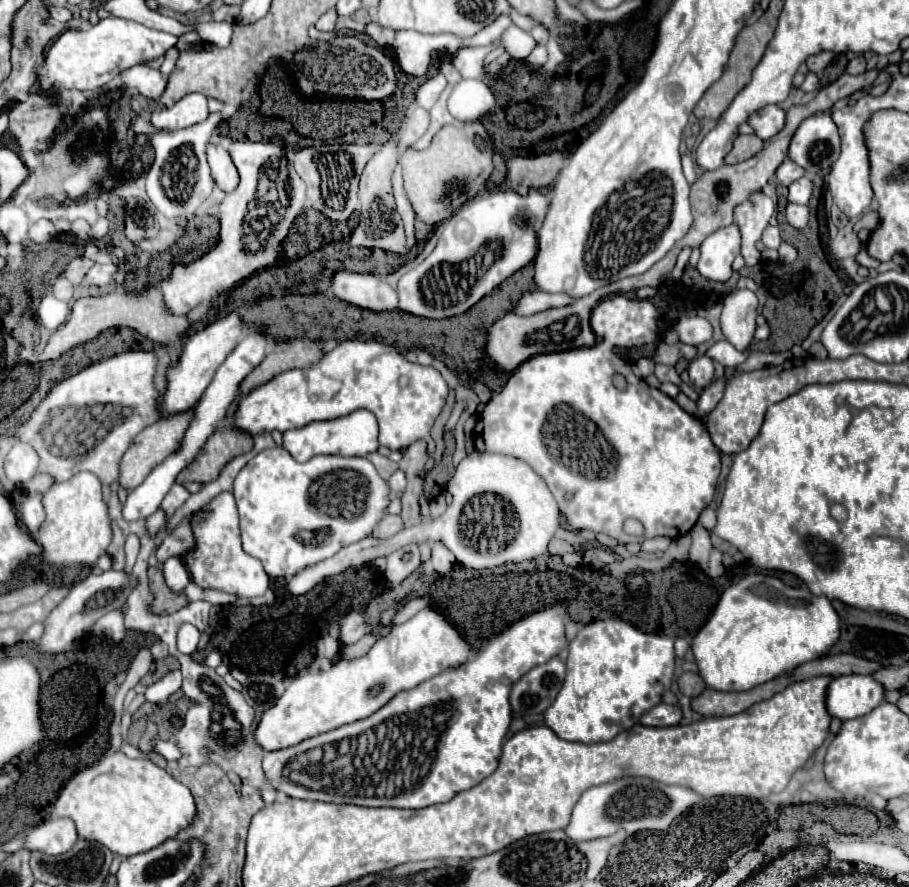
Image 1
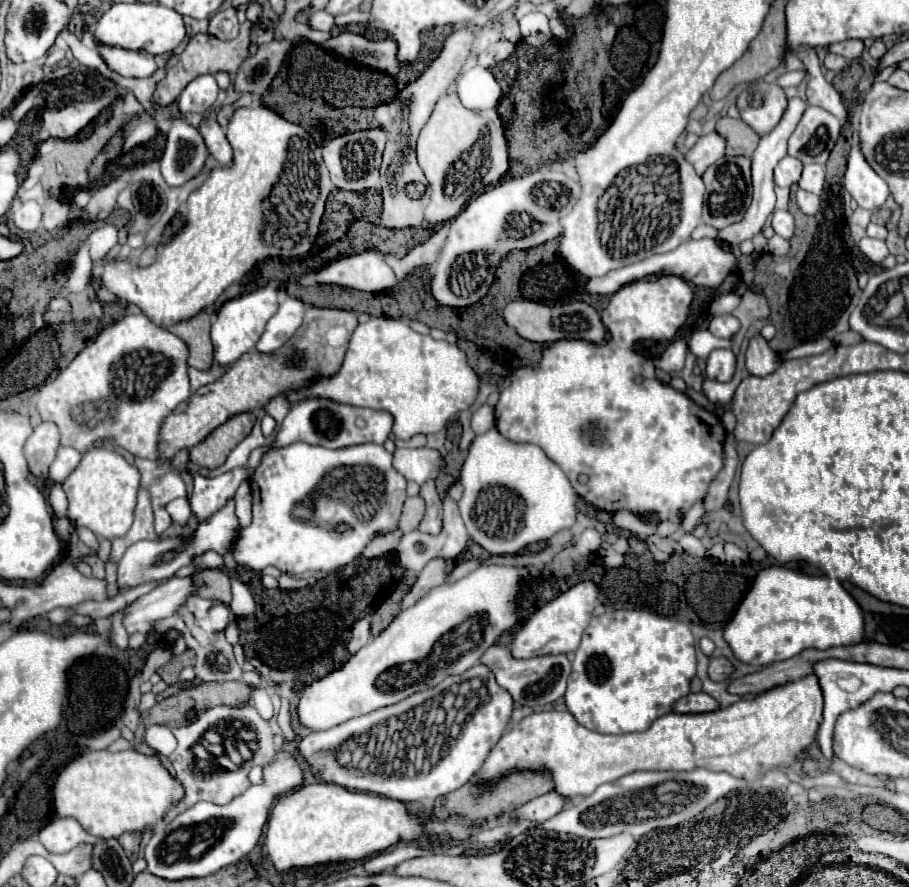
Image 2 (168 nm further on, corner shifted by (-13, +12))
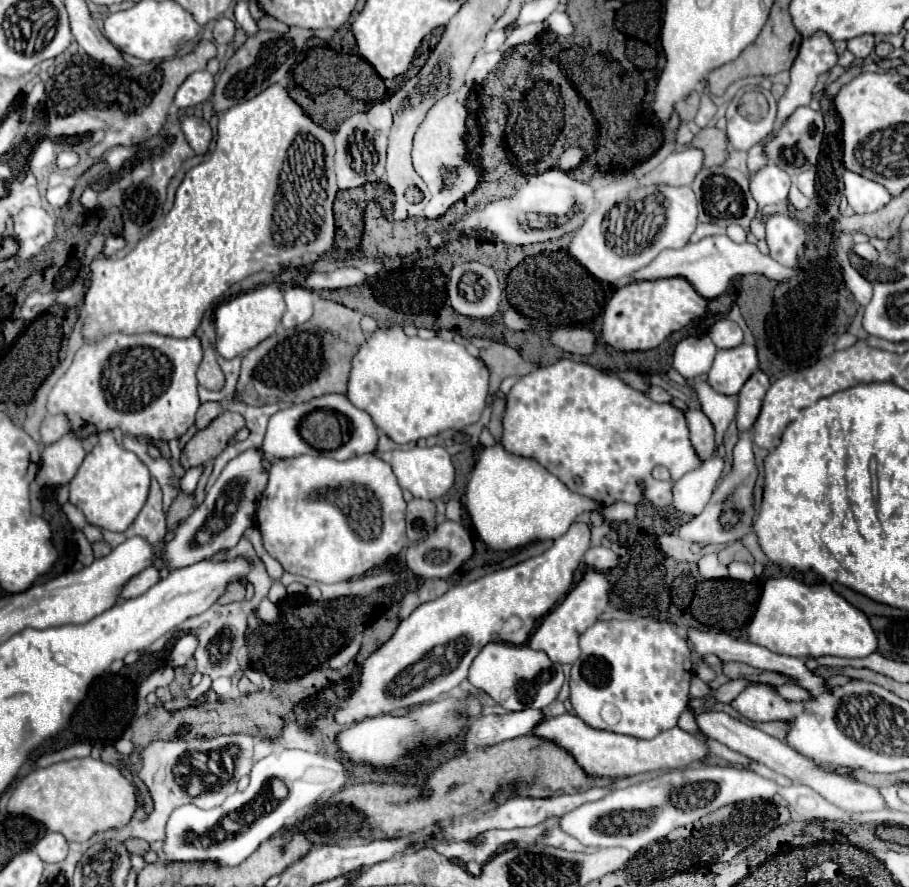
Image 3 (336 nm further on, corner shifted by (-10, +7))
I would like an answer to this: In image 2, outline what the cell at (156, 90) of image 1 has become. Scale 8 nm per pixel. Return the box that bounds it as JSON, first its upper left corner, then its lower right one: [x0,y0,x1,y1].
[95,42,155,78]

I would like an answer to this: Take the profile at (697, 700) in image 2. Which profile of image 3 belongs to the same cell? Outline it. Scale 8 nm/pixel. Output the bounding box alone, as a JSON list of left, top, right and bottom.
[696,711,884,813]

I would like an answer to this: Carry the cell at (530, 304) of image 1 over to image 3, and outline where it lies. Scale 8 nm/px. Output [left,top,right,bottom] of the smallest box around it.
[628,235,794,299]

